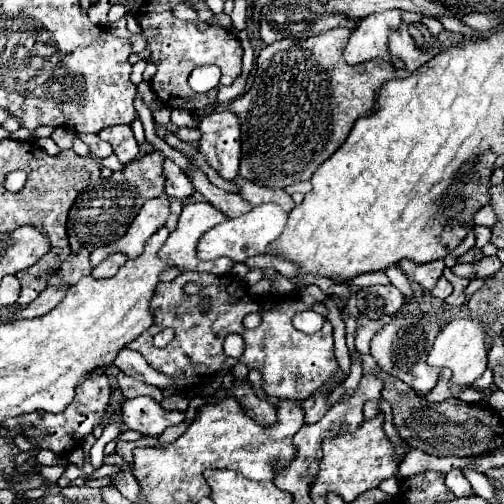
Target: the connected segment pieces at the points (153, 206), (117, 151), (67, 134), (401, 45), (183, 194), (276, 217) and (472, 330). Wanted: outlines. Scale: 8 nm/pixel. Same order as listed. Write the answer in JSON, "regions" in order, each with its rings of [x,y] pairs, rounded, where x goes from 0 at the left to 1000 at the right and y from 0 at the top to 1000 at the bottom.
{"regions":[[[[329,387],[306,391],[306,395],[290,395],[282,415],[278,415],[278,423],[270,427],[262,446],[254,450],[250,466],[238,478],[230,478],[226,486],[218,486],[210,494],[190,494],[179,506],[183,530],[190,530],[222,498],[246,498],[254,510],[278,506],[278,498],[286,498],[290,478],[313,458],[317,446],[329,442],[333,427],[337,427],[337,399],[333,399]]],[[[222,248],[222,252],[210,252],[194,264],[198,276],[214,280],[226,296],[226,308],[250,327],[258,323],[270,308],[274,308],[274,284],[262,268],[262,256],[258,248]]],[[[115,252],[107,264],[103,264],[103,280],[119,292],[119,296],[139,296],[143,292],[143,276],[147,276],[147,264],[131,252]]],[[[802,26],[802,46],[770,77],[774,121],[798,121],[806,141],[821,141],[873,105],[869,65],[877,46],[857,34]]],[[[325,315],[325,355],[329,355],[329,375],[325,375],[329,387],[341,387],[349,395],[369,395],[385,383],[377,355],[341,315]]],[[[548,403],[508,407],[500,419],[476,427],[476,431],[464,431],[464,435],[444,435],[444,442],[437,442],[437,446],[421,450],[421,458],[405,462],[397,474],[393,506],[405,518],[421,518],[437,506],[448,506],[464,522],[480,522],[488,510],[500,510],[500,506],[524,506],[524,502],[532,502],[532,486],[563,458],[567,435],[571,435],[571,423]]],[[[905,629],[897,633],[865,669],[853,700],[849,720],[865,728],[889,728],[897,732],[897,756],[933,764],[940,760],[960,736],[964,736],[964,649],[956,637],[944,637],[937,629]]]]}

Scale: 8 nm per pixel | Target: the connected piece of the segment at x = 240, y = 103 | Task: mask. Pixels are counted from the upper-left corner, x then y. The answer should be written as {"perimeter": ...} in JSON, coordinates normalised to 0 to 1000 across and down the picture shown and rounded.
{"perimeter":[[[667,54],[611,77],[587,77],[579,85],[548,81],[524,93],[512,109],[512,137],[500,173],[452,216],[476,228],[480,244],[480,319],[476,347],[524,367],[524,371],[567,371],[587,359],[615,355],[619,343],[687,280],[702,252],[702,240],[730,232],[746,208],[746,185],[762,161],[782,157],[782,129],[766,117],[734,117],[714,129],[683,121],[683,93],[698,69],[698,58]]]}

